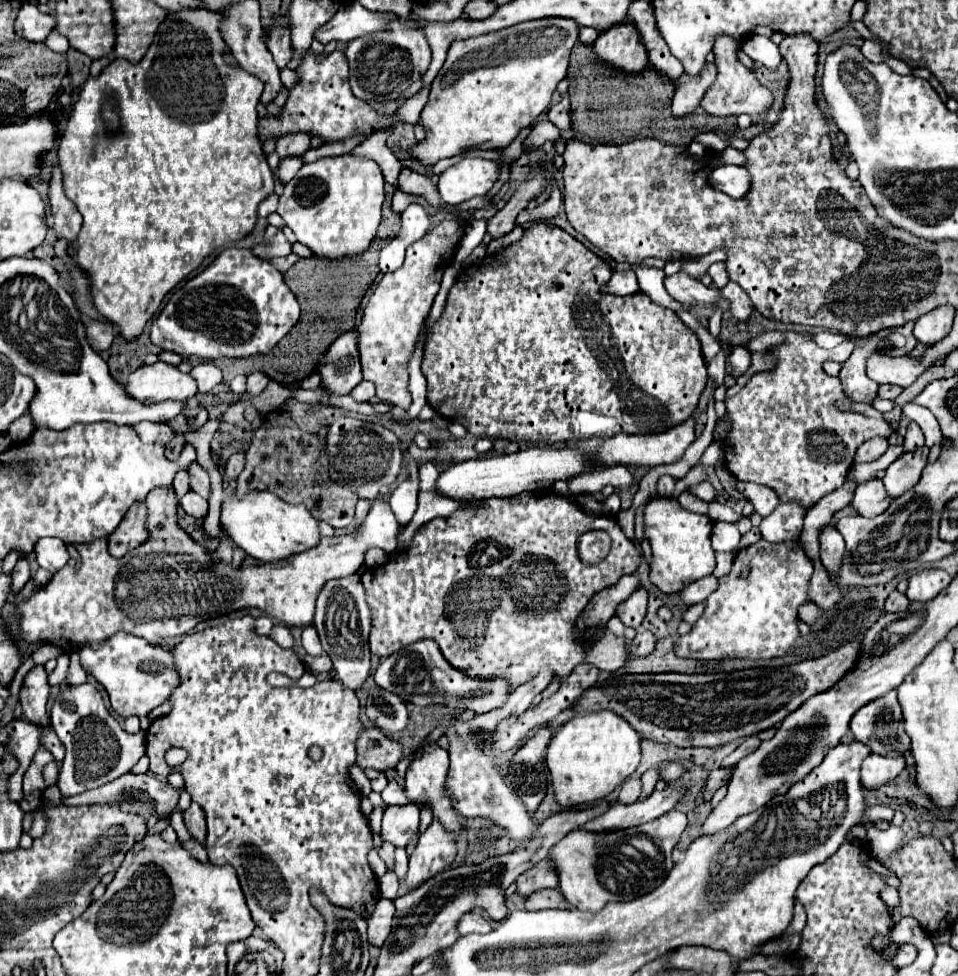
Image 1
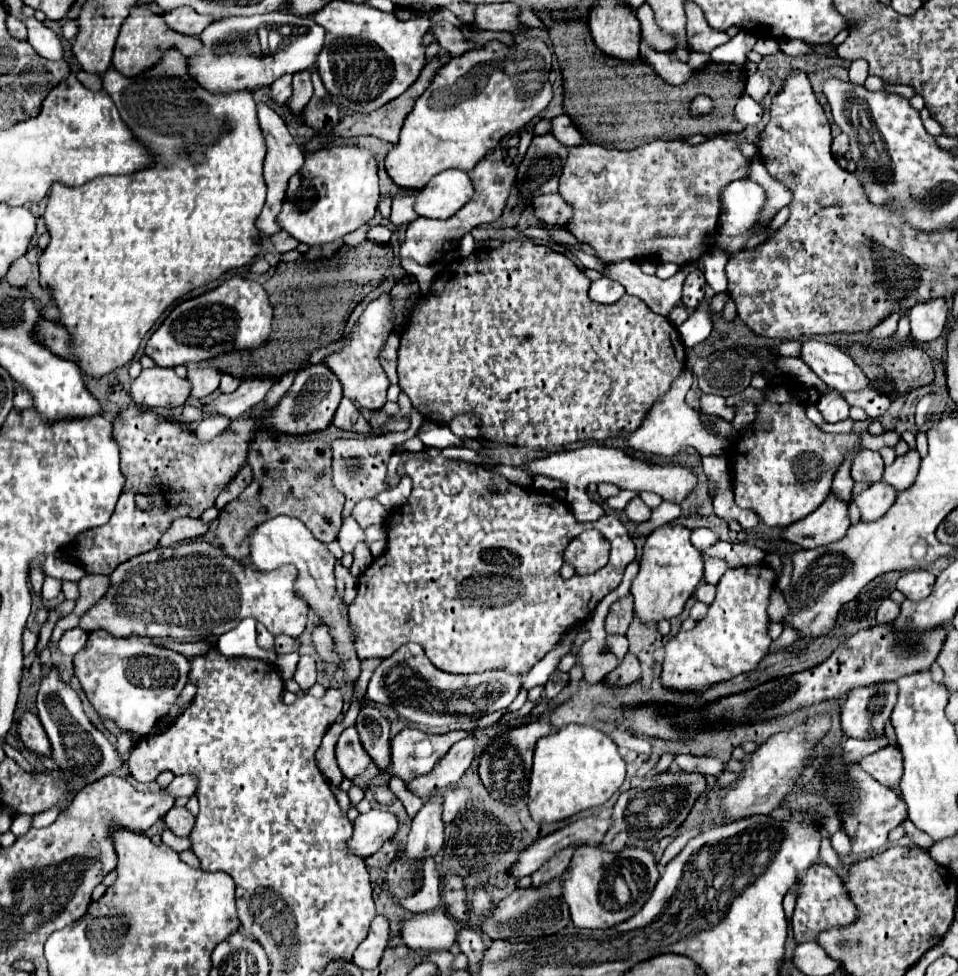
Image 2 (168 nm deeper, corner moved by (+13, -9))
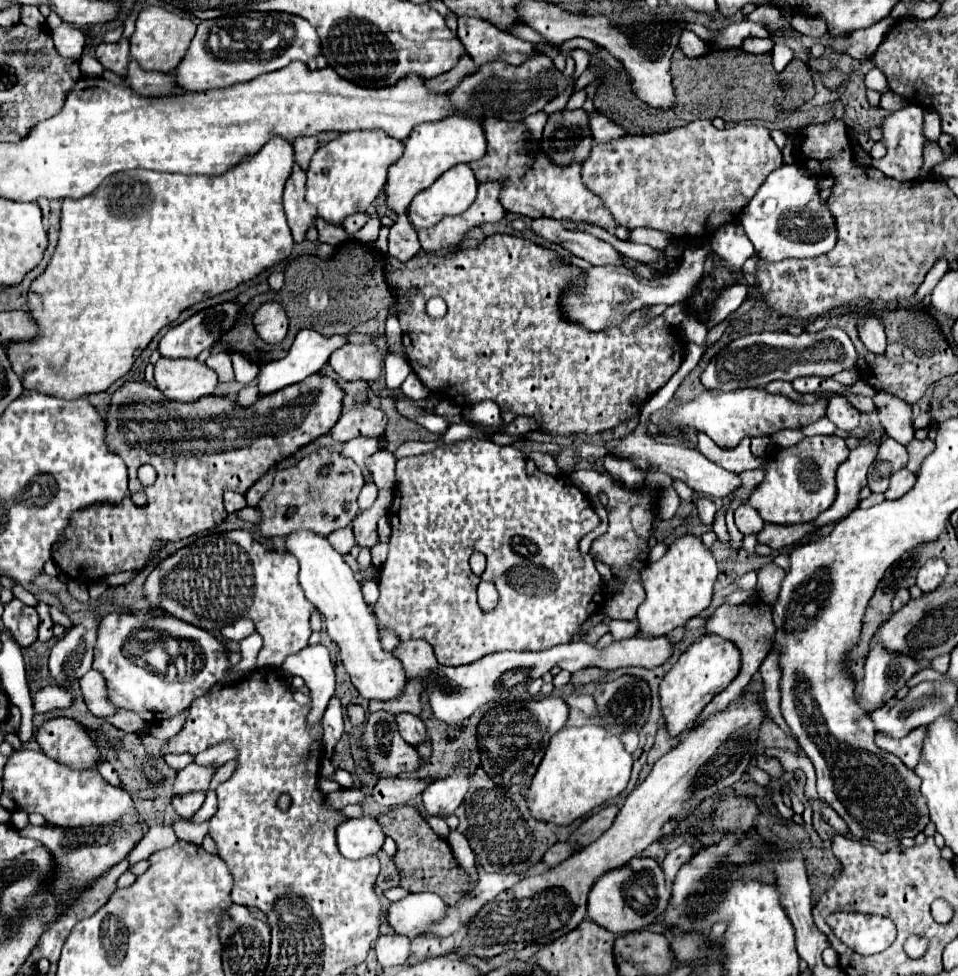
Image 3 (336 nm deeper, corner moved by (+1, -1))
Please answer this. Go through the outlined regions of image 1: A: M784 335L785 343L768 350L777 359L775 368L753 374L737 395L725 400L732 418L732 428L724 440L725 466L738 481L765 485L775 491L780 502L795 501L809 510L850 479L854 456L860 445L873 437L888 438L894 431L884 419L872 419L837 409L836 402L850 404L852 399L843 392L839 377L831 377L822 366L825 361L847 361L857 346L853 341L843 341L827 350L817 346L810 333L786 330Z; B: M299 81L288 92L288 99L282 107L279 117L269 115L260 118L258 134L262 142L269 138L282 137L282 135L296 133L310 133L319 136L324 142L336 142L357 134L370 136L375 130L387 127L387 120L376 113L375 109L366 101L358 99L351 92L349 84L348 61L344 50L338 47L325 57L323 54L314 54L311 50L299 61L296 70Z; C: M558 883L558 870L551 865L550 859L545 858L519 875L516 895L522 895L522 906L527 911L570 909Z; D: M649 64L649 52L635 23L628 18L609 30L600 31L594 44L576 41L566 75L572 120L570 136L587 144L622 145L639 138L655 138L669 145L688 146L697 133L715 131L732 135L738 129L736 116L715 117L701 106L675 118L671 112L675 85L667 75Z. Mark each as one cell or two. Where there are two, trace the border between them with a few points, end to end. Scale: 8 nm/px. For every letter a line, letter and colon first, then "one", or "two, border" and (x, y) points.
A: one
B: one
C: two, border (557, 888), (540, 888), (534, 890), (523, 899)
D: two, border (594, 44), (594, 52), (613, 67), (623, 71), (636, 72), (648, 67)

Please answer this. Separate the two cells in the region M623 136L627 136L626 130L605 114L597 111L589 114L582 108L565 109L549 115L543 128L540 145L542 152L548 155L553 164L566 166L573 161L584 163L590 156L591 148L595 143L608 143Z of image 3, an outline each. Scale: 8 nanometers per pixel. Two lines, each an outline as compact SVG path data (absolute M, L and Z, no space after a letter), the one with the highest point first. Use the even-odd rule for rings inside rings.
M582 108L565 109L549 115L540 145L553 164L566 166L573 161L584 163L590 156L594 145L590 117L591 114Z
M594 111L590 117L590 129L592 131L593 143L608 143L614 139L627 136L626 130L619 124L610 120L605 114Z

